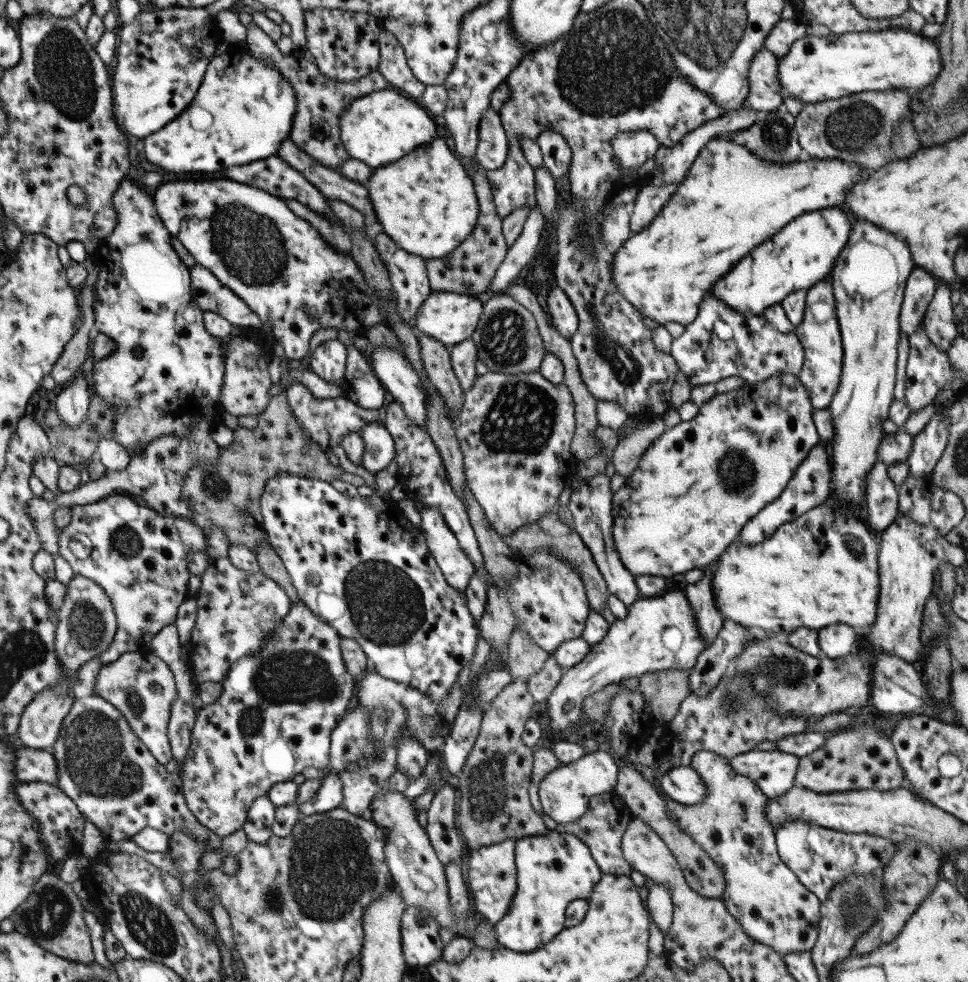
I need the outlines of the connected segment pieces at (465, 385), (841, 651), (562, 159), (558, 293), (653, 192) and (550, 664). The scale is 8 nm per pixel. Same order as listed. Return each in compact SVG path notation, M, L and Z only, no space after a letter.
M467 338L449 348L450 366L461 390L471 388L473 379L476 378L475 361L476 350L474 342Z
M831 624L816 630L817 645L827 658L839 658L856 651L857 633L846 624Z
M545 128L536 138L540 148L543 165L555 181L569 172L571 150L561 135L555 134L551 128Z
M555 286L547 291L545 299L547 309L544 312L547 314L551 326L563 338L569 340L578 323L575 309L561 288Z
M679 182L673 184L651 184L637 191L637 199L633 202L632 211L628 218L629 230L633 234L644 230L653 217L662 209L663 203L675 192Z
M549 654L543 661L543 666L527 677L526 689L528 694L535 702L545 701L549 693L557 686L563 671L554 657Z

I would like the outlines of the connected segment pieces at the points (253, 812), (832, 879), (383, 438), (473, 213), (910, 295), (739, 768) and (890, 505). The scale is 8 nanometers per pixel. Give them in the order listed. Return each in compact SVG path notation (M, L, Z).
M266 794L251 801L246 810L245 822L240 828L249 841L264 843L272 835L270 826L274 819L275 807Z
M799 818L781 821L774 839L778 858L820 901L826 899L835 883L840 883L851 873L868 875L876 868L881 869L895 855L897 845L897 842L880 836L831 830Z
M381 419L360 428L364 447L360 465L374 474L394 458L394 442Z
M445 135L435 137L431 143L412 150L399 161L371 170L371 177L363 186L368 190L383 234L387 234L396 247L423 259L439 258L450 253L477 224L478 202L472 177L455 156Z
M913 267L907 277L898 316L900 333L913 334L940 282L924 268Z
M750 750L726 758L733 770L750 778L768 799L785 794L794 784L798 757L777 750Z
M875 462L864 482L867 524L875 533L889 526L897 514L897 486L887 476L884 464Z

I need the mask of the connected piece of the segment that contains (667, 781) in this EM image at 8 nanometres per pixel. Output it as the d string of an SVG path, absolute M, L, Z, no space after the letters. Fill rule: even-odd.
M689 766L670 767L659 778L659 786L667 798L679 804L697 804L705 794L699 775Z

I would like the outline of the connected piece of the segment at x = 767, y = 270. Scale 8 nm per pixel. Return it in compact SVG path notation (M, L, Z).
M827 207L800 214L790 220L783 229L777 231L771 239L751 249L746 256L741 257L732 269L715 282L708 296L722 300L733 310L746 315L761 315L772 304L779 304L783 297L796 290L811 288L816 282L828 278L836 258L847 243L852 221L841 207Z

